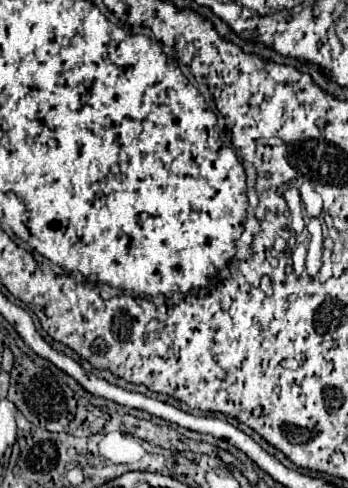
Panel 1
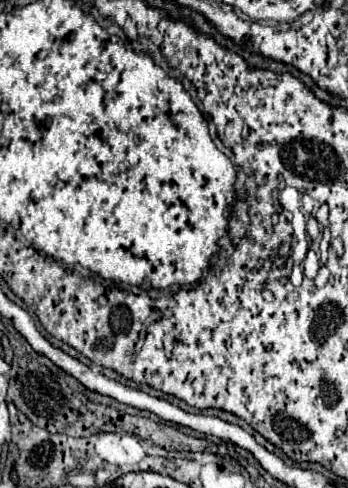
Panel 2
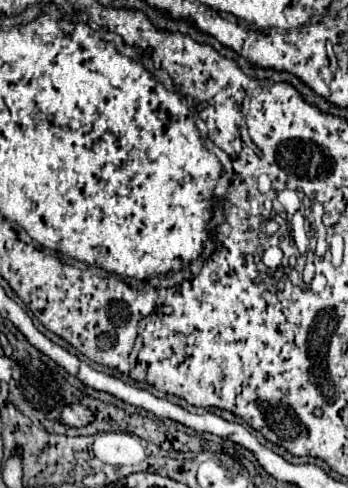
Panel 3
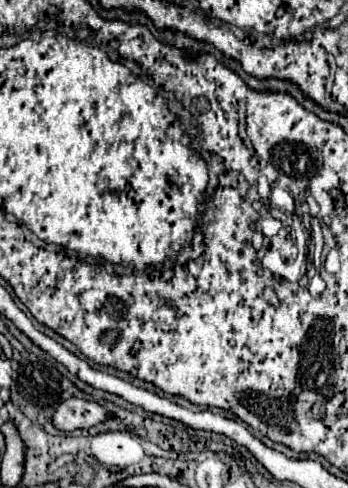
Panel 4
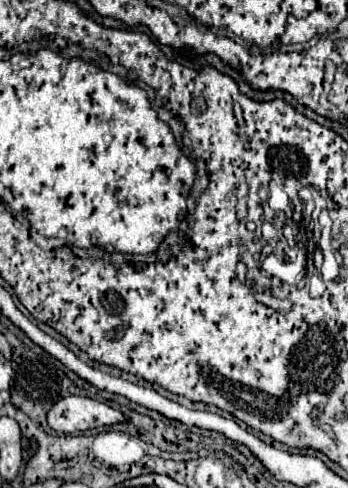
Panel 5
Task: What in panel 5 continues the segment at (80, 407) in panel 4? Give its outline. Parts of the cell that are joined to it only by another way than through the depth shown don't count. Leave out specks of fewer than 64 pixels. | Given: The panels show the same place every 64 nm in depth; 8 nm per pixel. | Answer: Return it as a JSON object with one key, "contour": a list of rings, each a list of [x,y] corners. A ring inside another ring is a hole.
{"contour":[[[84,396],[62,398],[48,412],[48,424],[56,432],[64,432],[64,434],[72,434],[78,430],[84,432],[90,428],[118,424],[124,420],[126,418],[118,410],[114,410],[108,404],[102,404],[98,400],[84,398]]]}

